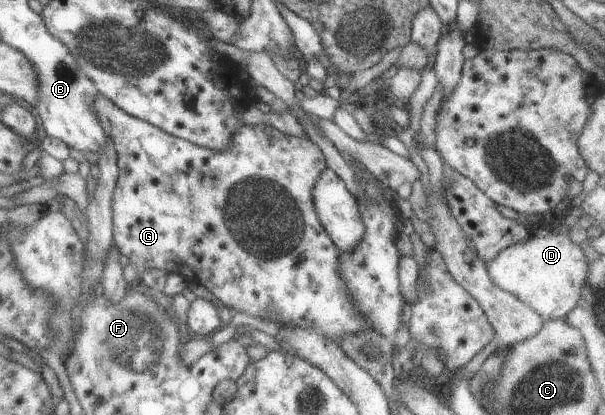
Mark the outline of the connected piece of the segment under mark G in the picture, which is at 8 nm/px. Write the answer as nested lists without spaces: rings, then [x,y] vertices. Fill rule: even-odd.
[[[102,94],[95,95],[91,107],[95,109],[104,133],[111,135],[117,153],[119,171],[117,171],[117,181],[115,181],[115,188],[111,195],[113,239],[122,259],[136,265],[139,275],[147,269],[159,269],[179,274],[185,277],[188,283],[195,282],[218,298],[225,305],[227,317],[238,312],[246,312],[251,317],[260,317],[279,325],[281,323],[293,325],[293,327],[297,325],[301,329],[307,327],[307,329],[321,333],[327,341],[333,341],[337,345],[341,345],[341,339],[345,335],[359,335],[363,331],[377,332],[377,329],[373,329],[361,317],[359,311],[355,311],[351,295],[349,295],[349,287],[345,285],[343,277],[339,277],[339,248],[335,247],[335,243],[331,241],[331,237],[323,228],[315,210],[313,187],[315,187],[317,177],[321,175],[321,171],[326,169],[327,165],[321,149],[314,142],[305,139],[305,137],[285,135],[285,133],[281,133],[271,126],[267,127],[267,125],[259,123],[259,125],[241,127],[239,133],[235,133],[235,145],[231,149],[211,151],[211,149],[205,149],[205,147],[199,147],[199,145],[193,145],[189,141],[173,137],[173,135],[161,131],[159,127],[147,123],[147,121],[141,121],[133,115],[123,113],[123,109],[119,109],[113,101],[109,101]]]

